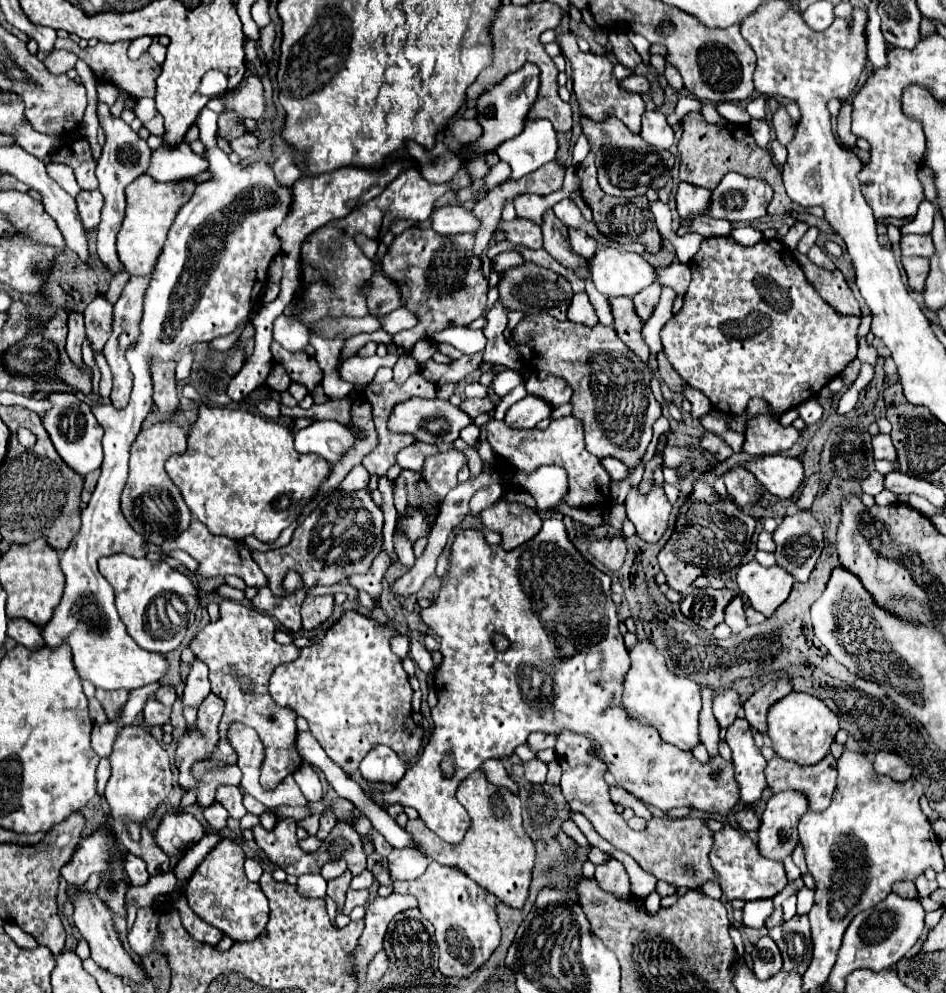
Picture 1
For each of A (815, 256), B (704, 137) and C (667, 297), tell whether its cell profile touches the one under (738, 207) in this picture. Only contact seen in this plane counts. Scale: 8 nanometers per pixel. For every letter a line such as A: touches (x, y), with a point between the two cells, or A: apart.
A: apart
B: touches (752, 177)
C: apart

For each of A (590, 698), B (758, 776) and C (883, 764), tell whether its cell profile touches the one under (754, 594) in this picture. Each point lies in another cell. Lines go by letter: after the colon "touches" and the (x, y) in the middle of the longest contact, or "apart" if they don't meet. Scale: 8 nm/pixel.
A: apart
B: apart
C: apart

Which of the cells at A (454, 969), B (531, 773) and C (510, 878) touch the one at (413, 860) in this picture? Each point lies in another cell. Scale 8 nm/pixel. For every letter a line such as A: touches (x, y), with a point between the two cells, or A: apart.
A: touches (411, 879)
B: apart
C: touches (425, 854)

